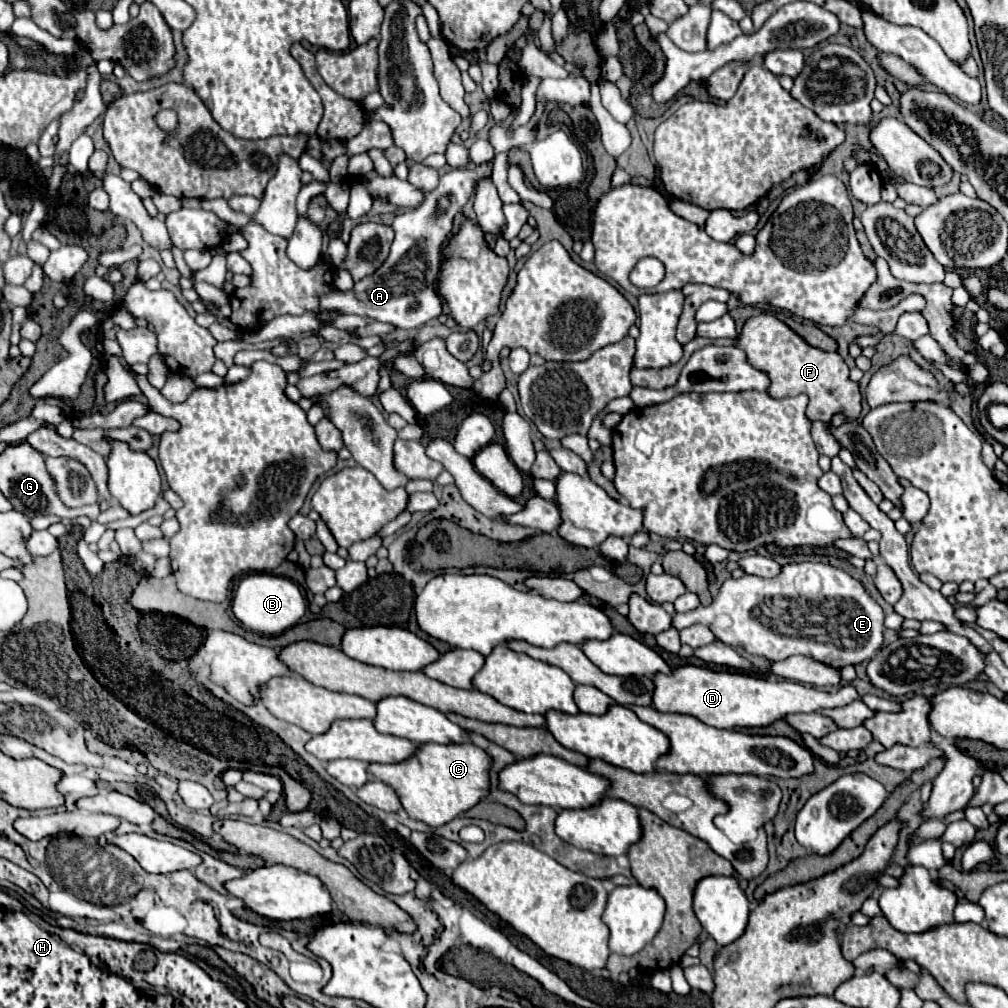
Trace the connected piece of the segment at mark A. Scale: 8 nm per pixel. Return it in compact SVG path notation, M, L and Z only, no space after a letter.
M491 165L475 167L473 171L453 169L445 173L435 191L425 195L425 201L401 215L395 217L393 229L395 239L387 261L369 277L355 283L353 291L341 293L333 291L321 297L321 309L367 315L377 321L391 323L399 329L415 329L427 321L441 315L441 295L437 291L439 271L443 265L443 247L449 243L453 217L461 211L463 203L469 199L477 179L489 177Z

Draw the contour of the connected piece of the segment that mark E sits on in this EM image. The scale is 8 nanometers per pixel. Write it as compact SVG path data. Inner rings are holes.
M791 563L783 565L783 571L777 577L761 579L745 575L741 579L727 579L713 603L709 607L697 607L689 613L675 613L671 625L681 631L689 625L701 623L713 631L713 635L733 647L743 647L747 653L763 655L769 661L783 661L791 655L809 655L831 667L857 665L865 659L871 659L883 645L883 611L869 597L859 581L855 581L845 571L823 565L823 563ZM799 601L811 601L809 607L799 613Z

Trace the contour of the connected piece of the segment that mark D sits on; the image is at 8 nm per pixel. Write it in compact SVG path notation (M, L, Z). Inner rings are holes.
M681 665L673 669L671 675L653 675L653 683L653 705L657 711L693 715L699 721L719 729L765 727L775 719L783 719L787 713L813 713L827 707L841 707L859 699L859 693L851 683L841 685L837 693L823 693L797 681L769 681L761 675L711 671L695 665Z

